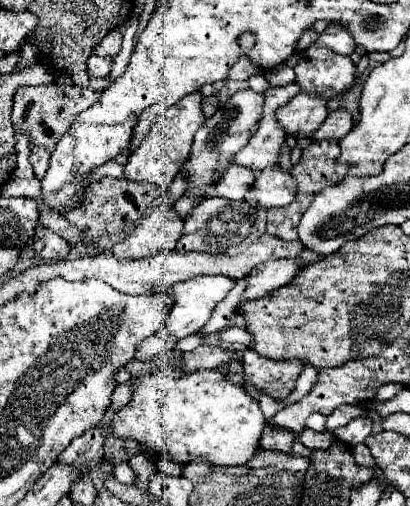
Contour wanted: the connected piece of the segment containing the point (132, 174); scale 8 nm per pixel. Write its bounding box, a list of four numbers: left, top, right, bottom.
[125,91,205,191]

